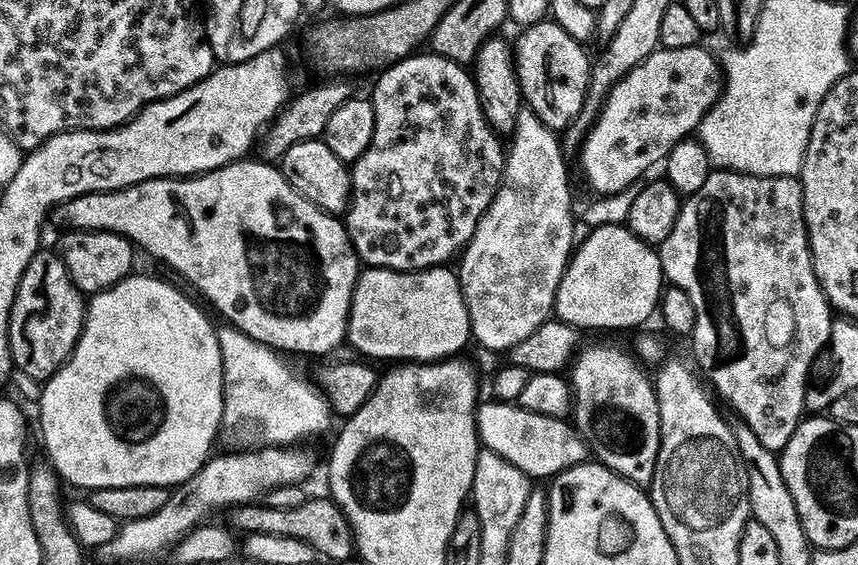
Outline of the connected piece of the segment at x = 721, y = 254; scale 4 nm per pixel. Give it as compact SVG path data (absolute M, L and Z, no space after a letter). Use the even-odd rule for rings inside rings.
M704 184L701 190L681 205L678 222L675 223L674 230L669 238L666 238L666 242L658 246L658 253L665 281L686 292L694 308L702 308L702 298L698 294L698 278L712 276L712 270L726 270L724 274L728 274L728 268L722 266L730 266L732 280L732 264L728 264L728 200L712 196L712 192L708 192L708 185ZM700 268L706 268L706 274Z

